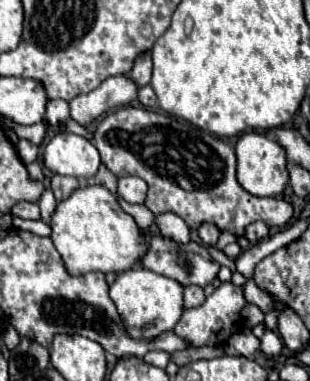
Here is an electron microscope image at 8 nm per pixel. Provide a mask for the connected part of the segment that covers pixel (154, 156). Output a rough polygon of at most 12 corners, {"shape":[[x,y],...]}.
{"shape":[[123,106],[93,144],[145,206],[193,230],[285,228],[287,200],[235,178],[235,150],[183,118]]}

